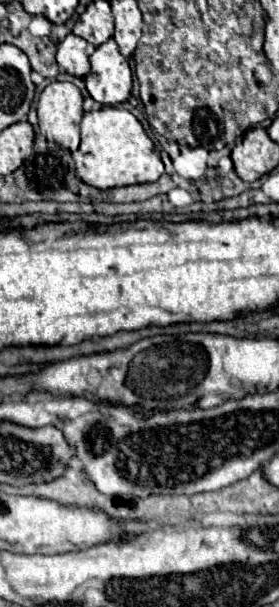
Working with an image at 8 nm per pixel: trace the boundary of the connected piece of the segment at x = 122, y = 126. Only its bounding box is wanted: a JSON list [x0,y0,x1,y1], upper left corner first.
[72,96,163,190]

